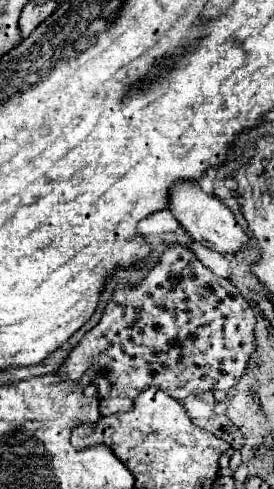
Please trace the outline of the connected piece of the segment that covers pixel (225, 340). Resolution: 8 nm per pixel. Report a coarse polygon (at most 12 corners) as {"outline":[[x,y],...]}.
{"outline":[[174,243],[56,375],[96,399],[236,385],[254,311]]}

